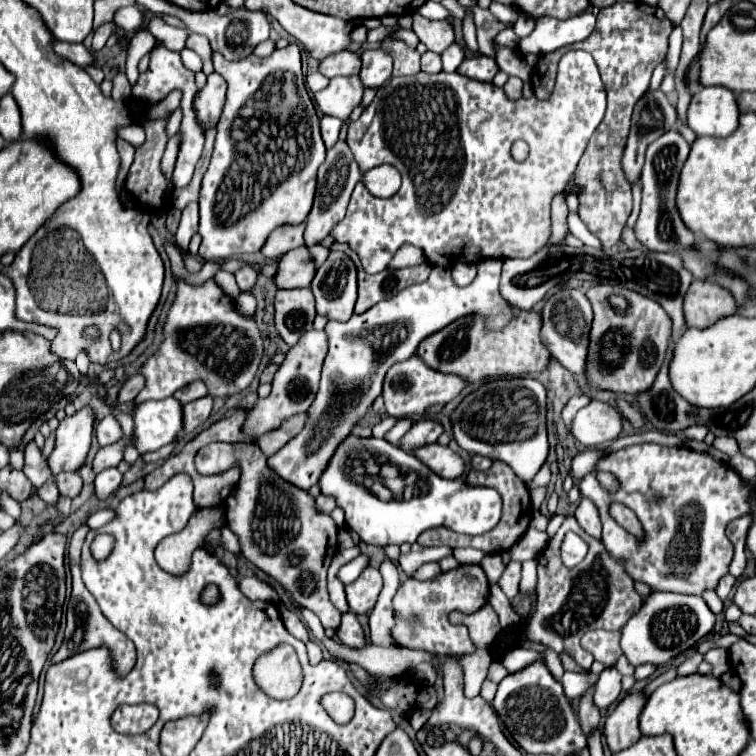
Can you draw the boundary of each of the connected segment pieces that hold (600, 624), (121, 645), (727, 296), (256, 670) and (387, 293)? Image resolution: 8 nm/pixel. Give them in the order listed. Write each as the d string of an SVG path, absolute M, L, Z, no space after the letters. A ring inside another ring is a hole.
M569 515L557 535L549 541L543 555L537 559L537 611L527 627L527 637L539 641L553 651L561 653L561 649L571 655L579 667L589 669L593 663L593 655L581 647L581 637L591 629L605 629L605 631L619 631L643 605L643 599L635 591L635 581L627 573L623 559L615 559L609 555L601 539L587 535L577 519ZM567 531L577 533L589 545L589 553L585 561L577 567L569 569L561 563L561 539Z
M81 525L75 533L73 533L73 539L71 539L71 545L69 545L69 565L71 565L71 575L73 575L73 591L71 591L71 601L69 601L69 607L67 607L67 629L65 629L65 641L61 645L61 649L53 655L53 663L57 661L65 661L81 651L87 651L87 649L95 649L95 647L109 647L111 651L119 651L119 667L117 667L117 675L119 677L125 677L133 667L135 667L135 647L133 643L121 633L117 631L99 611L97 607L97 601L93 599L93 595L89 595L85 583L81 581L81 569L79 569L79 559L81 559L81 545L85 541L85 535L89 533L89 527L87 525Z
M693 281L685 295L687 327L711 327L723 317L737 313L737 303L731 291L713 281Z
M277 645L263 653L253 665L253 679L261 691L275 699L293 697L301 687L301 665L295 659L289 645Z
M427 263L399 269L399 271L381 271L377 275L369 275L359 267L359 299L355 305L355 313L365 313L379 301L385 301L409 285L423 283L429 277L431 267Z

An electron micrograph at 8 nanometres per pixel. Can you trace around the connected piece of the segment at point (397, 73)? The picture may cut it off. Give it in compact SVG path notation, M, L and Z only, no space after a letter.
M383 39L381 47L389 49L393 55L393 77L405 77L405 75L417 75L419 69L419 53L409 49L403 41L393 41L393 39Z

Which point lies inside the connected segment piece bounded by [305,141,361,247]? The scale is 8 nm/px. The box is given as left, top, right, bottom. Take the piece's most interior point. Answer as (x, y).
(337, 176)

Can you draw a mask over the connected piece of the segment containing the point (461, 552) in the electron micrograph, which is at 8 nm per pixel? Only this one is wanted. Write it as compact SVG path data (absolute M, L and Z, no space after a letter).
M469 547L469 549L455 549L453 555L455 555L455 559L459 561L459 565L479 565L481 559L485 557L483 551L471 549L471 547Z

